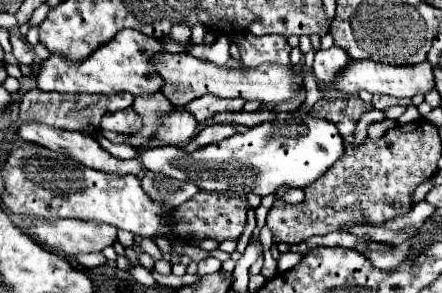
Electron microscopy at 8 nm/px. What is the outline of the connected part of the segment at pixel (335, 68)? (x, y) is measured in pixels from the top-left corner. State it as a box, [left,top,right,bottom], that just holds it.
[313,47,353,83]

